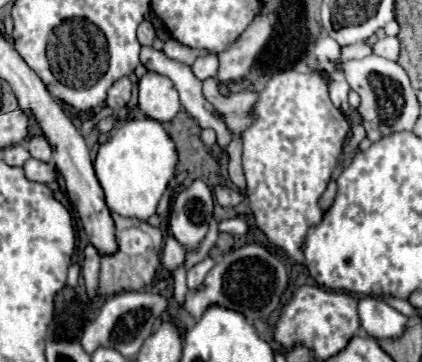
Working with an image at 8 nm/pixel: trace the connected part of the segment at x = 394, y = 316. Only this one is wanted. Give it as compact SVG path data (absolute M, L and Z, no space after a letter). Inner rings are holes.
M362 297L358 301L362 329L376 339L392 339L404 331L406 317L378 297Z

